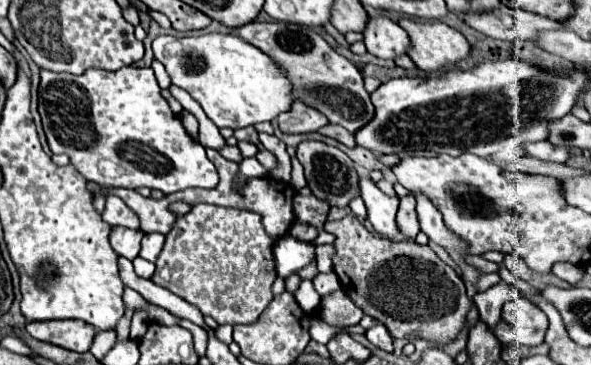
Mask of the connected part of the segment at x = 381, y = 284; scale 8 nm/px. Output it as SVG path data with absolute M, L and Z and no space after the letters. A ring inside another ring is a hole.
M351 214L337 222L325 222L325 230L337 236L335 240L337 254L333 258L333 268L341 280L343 290L367 316L385 324L393 338L407 338L407 340L421 338L435 342L437 346L449 344L457 338L457 334L463 330L467 322L467 314L473 306L473 300L469 300L465 284L455 274L455 270L449 264L445 264L429 246L421 246L411 240L405 242L383 240L381 236L367 232L365 226Z

